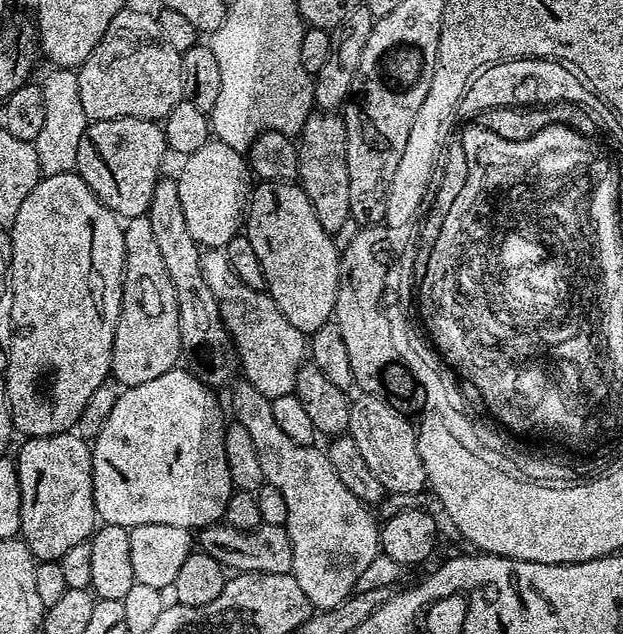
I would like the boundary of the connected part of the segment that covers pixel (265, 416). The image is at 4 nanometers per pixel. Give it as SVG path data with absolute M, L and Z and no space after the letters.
M237 382L232 385L233 391L233 417L232 419L243 430L247 430L247 435L251 442L255 442L255 454L259 454L259 466L263 469L266 481L283 494L283 499L287 501L287 522L285 528L289 532L289 537L293 543L293 571L292 575L297 580L299 590L307 594L310 605L317 610L328 610L344 604L353 595L359 574L375 562L379 555L381 546L381 533L378 521L373 521L370 509L347 486L343 486L343 481L339 474L335 474L335 466L331 466L328 455L324 451L320 452L317 446L299 446L299 442L291 442L283 430L279 430L279 425L275 422L275 417L271 415L273 401L269 397L259 394L255 386L248 382Z

